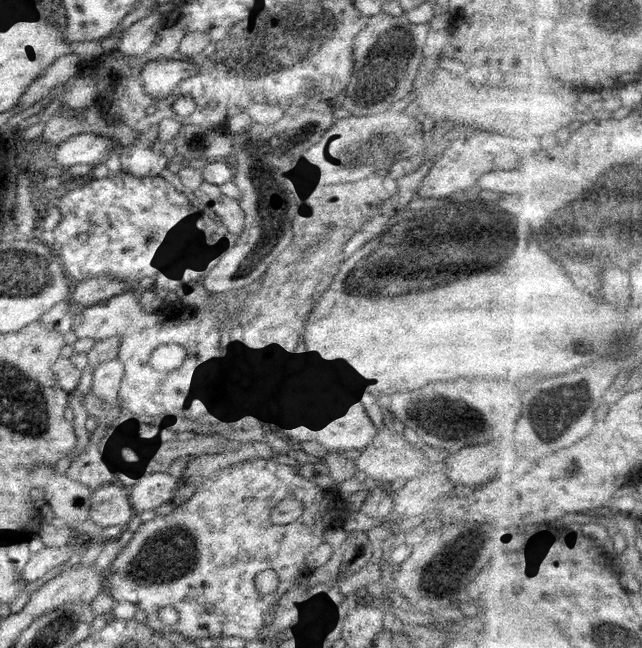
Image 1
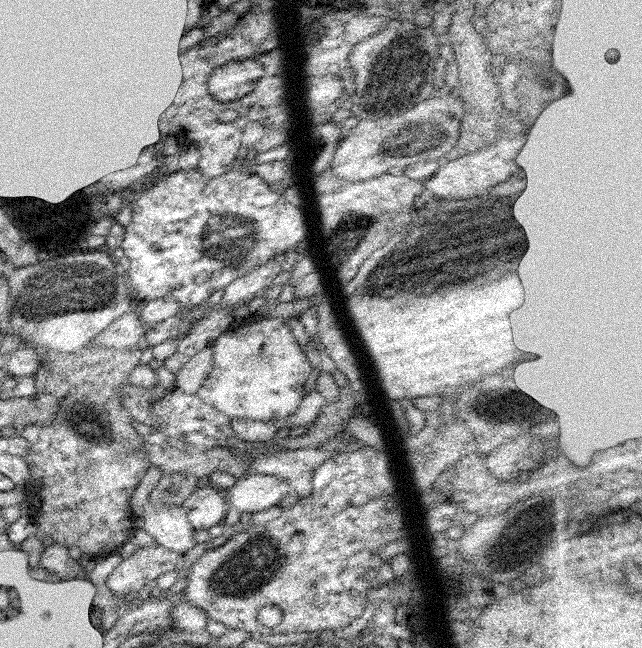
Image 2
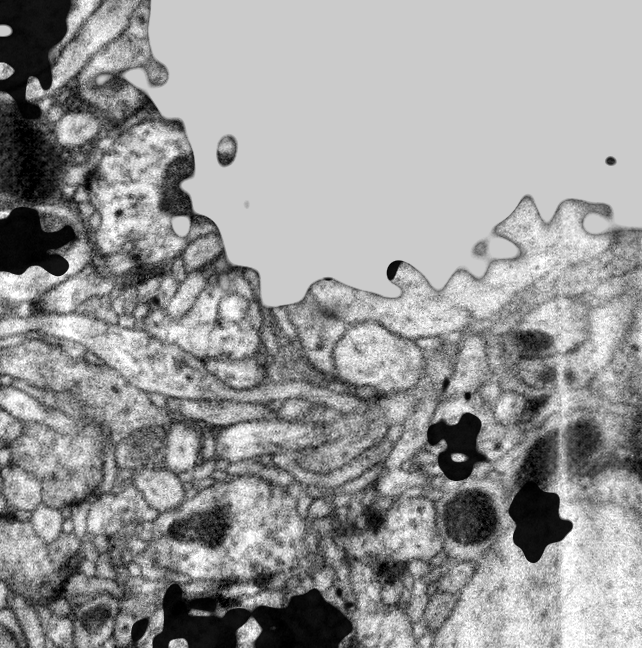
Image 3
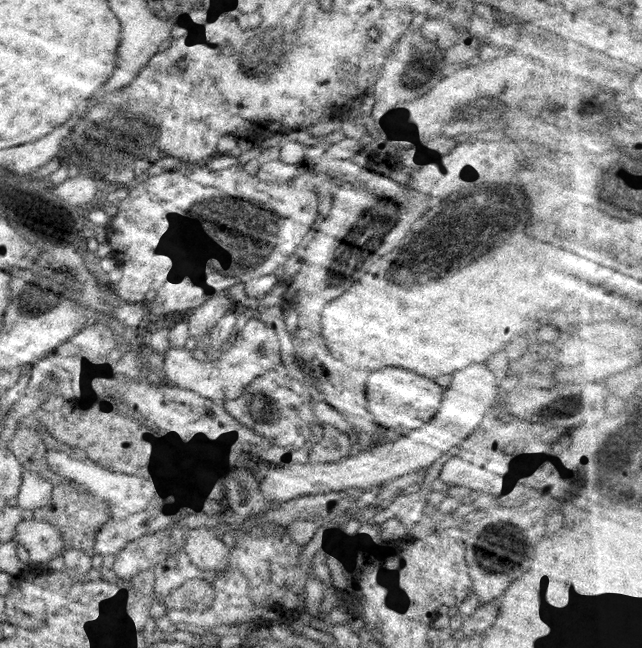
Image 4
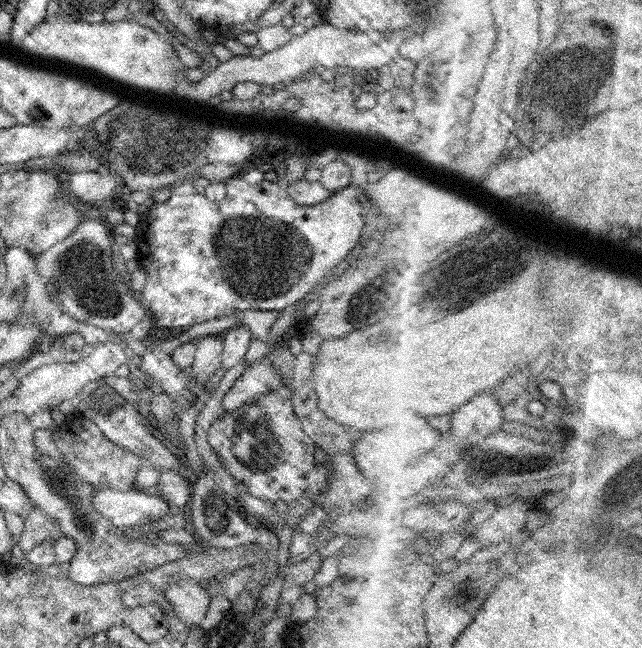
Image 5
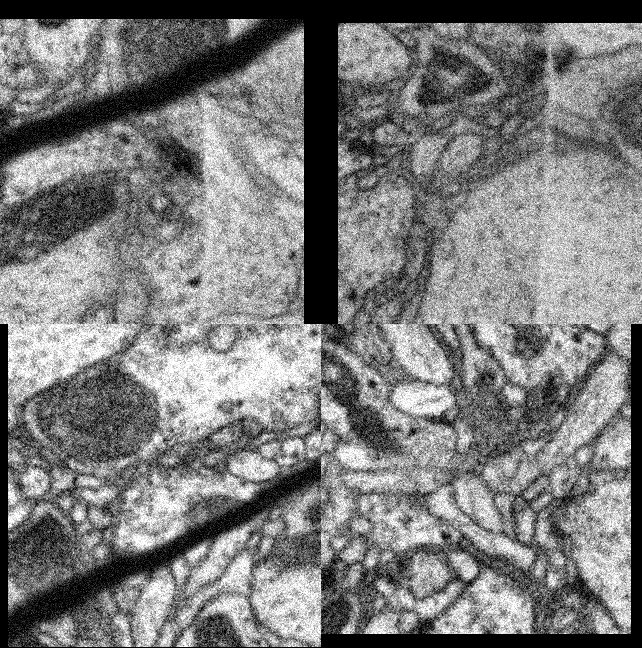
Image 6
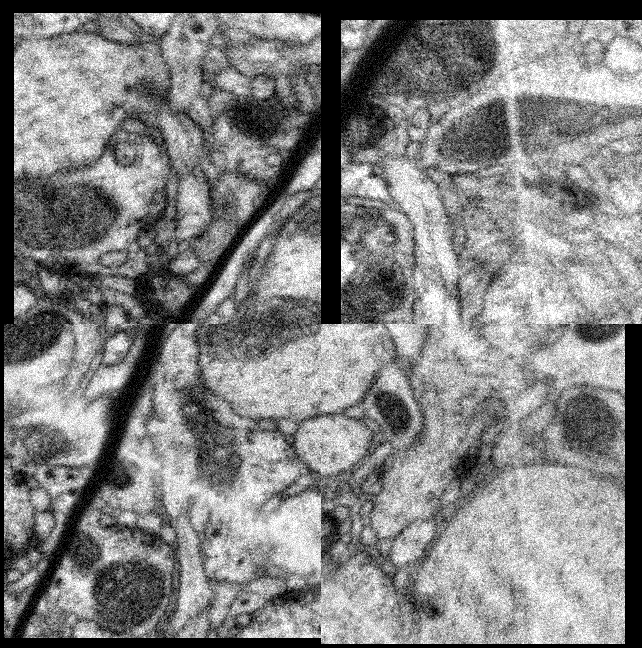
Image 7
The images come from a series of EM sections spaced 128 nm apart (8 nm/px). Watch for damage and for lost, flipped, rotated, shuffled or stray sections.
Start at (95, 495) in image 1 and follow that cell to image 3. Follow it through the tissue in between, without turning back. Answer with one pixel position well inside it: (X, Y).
(184, 441)

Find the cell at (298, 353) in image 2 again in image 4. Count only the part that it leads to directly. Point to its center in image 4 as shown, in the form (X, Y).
(224, 380)

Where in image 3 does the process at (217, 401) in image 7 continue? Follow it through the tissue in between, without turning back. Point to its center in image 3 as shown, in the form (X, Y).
(241, 376)

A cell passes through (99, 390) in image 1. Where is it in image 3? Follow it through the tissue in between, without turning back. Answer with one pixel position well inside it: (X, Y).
(196, 283)

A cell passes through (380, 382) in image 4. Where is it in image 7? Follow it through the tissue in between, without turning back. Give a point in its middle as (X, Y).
(321, 446)

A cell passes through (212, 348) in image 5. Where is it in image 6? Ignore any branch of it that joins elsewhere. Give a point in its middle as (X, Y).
(155, 604)

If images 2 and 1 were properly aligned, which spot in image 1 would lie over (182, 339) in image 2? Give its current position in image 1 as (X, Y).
(105, 330)

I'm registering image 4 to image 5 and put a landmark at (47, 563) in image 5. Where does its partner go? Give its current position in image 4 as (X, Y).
(82, 558)

